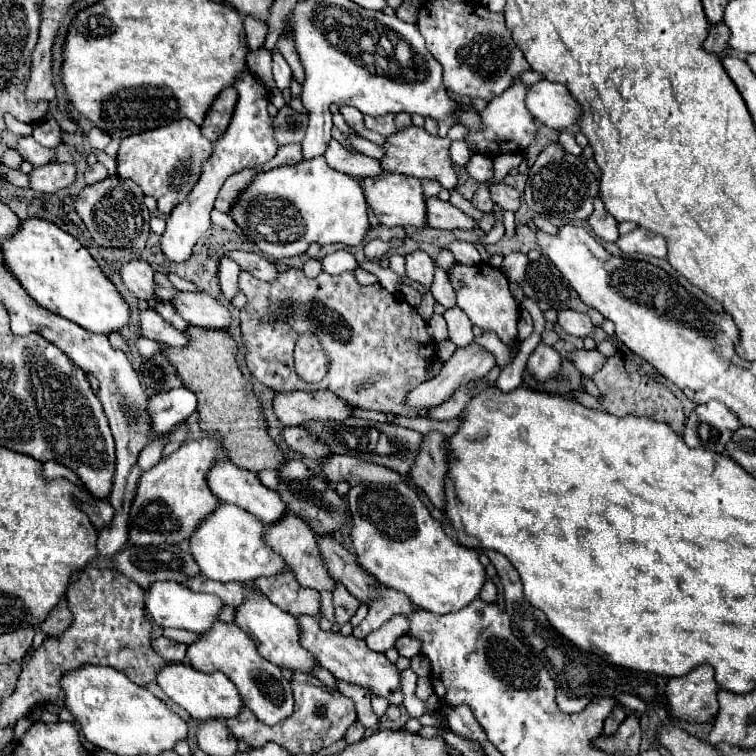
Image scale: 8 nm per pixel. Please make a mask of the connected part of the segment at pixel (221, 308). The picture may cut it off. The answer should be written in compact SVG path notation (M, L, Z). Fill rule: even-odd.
M178 292L172 304L178 310L178 314L192 326L224 330L232 322L230 310L224 304L220 304L216 298L212 298L210 294Z

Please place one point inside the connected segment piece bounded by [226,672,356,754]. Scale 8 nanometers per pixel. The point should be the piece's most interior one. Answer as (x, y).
(322, 715)

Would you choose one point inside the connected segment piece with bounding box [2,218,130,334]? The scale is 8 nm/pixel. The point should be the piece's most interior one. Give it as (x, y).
(57, 271)

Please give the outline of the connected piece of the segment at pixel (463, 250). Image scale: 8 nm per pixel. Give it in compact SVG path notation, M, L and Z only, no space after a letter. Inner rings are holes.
M454 240L450 244L450 248L454 250L454 258L458 264L466 264L466 266L474 266L480 262L480 254L476 250L476 246L472 242L462 242L462 240Z

